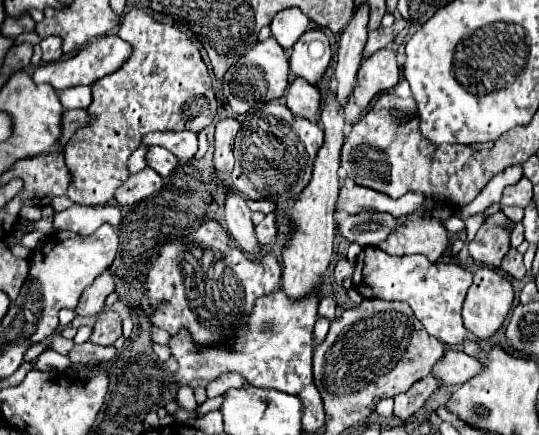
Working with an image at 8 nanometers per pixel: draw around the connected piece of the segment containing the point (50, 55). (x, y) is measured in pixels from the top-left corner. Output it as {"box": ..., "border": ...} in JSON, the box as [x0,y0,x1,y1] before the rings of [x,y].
{"box":[40,36,62,62],"border":[[[50,36],[50,38],[44,38],[40,42],[40,48],[42,48],[42,62],[56,62],[62,58],[62,40],[58,36]]]}

